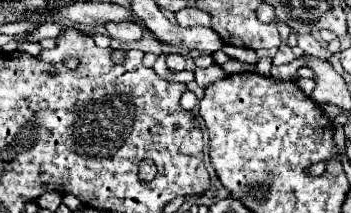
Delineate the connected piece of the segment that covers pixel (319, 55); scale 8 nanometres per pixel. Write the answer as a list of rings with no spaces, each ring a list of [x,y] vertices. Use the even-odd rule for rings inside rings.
[[[302,33],[298,35],[298,47],[306,53],[306,55],[312,55],[316,59],[324,59],[326,63],[332,65],[332,53],[328,53],[328,49],[324,49],[316,37],[312,37],[310,33]]]

